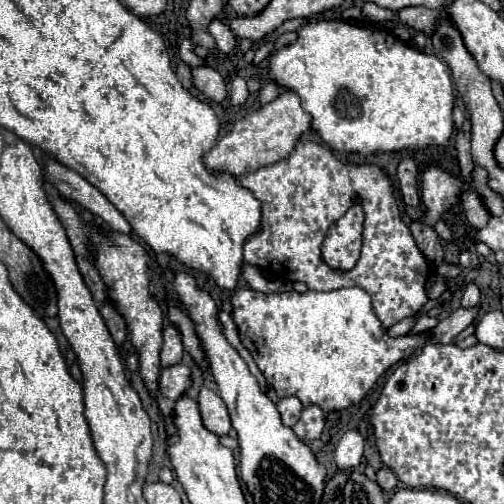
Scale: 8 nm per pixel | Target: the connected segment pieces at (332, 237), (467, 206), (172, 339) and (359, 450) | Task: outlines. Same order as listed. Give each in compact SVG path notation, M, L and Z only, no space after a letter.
M356 200L350 210L330 226L322 244L322 258L332 270L350 272L360 258L364 210Z
M462 194L462 206L464 206L464 214L466 214L466 220L472 228L484 228L486 222L490 220L490 214L486 212L482 200L478 194Z
M174 326L164 328L164 342L162 342L162 350L160 350L160 366L174 366L182 360L184 348L180 342L180 334Z
M350 430L342 436L334 450L334 460L338 470L352 470L360 464L364 454L364 438L358 430Z

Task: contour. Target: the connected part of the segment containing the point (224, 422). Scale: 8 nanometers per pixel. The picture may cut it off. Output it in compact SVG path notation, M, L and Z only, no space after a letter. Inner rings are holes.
M204 386L198 396L198 408L204 426L214 432L216 436L226 436L230 430L230 416L226 404L222 402L220 394L214 388Z

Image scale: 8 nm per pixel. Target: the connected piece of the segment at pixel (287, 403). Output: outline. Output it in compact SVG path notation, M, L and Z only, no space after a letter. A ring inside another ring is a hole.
M294 396L282 398L276 406L278 406L278 412L282 416L282 424L288 426L288 428L292 428L300 420L300 414L302 414L302 408L304 408L302 402L298 398L294 398Z

